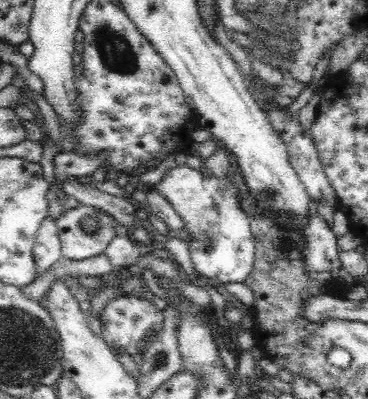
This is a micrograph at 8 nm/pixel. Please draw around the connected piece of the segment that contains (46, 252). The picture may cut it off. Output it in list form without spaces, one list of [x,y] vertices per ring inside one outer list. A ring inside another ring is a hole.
[[[52,217],[44,218],[37,229],[32,253],[36,262],[36,277],[46,273],[61,258],[59,229]]]

